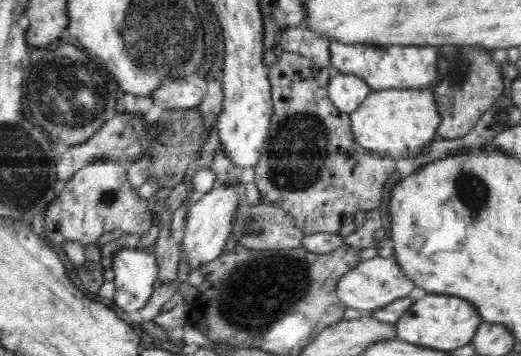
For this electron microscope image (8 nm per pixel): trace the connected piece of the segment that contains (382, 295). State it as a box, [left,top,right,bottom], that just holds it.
[335,256,415,314]

